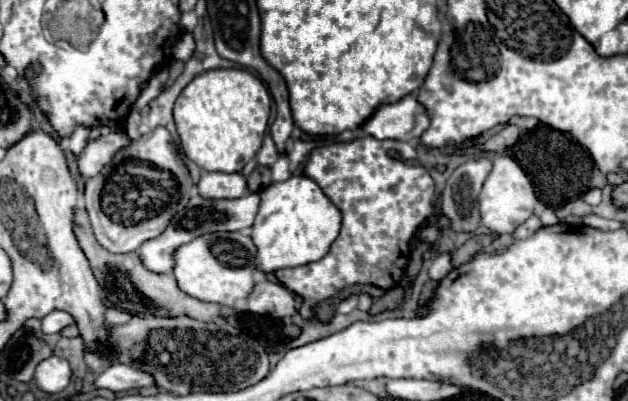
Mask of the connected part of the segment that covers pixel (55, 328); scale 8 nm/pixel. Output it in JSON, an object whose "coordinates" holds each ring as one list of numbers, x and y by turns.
{"coordinates":[[53,311,43,319,43,333,59,333,67,325,73,325,73,317,65,311]]}

